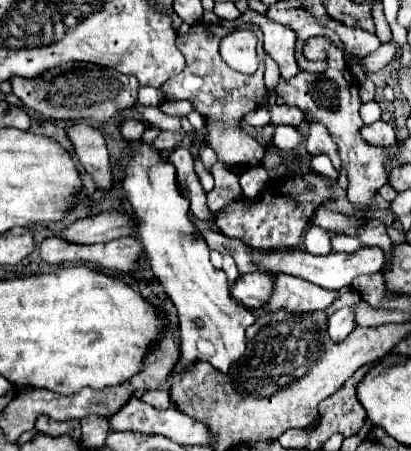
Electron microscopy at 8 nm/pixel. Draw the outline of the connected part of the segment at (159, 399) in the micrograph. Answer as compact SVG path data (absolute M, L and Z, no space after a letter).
M148 390L148 392L142 396L142 402L150 404L150 406L154 406L154 408L158 408L158 410L166 410L166 408L172 406L170 396L168 396L168 392L164 392L164 390Z

